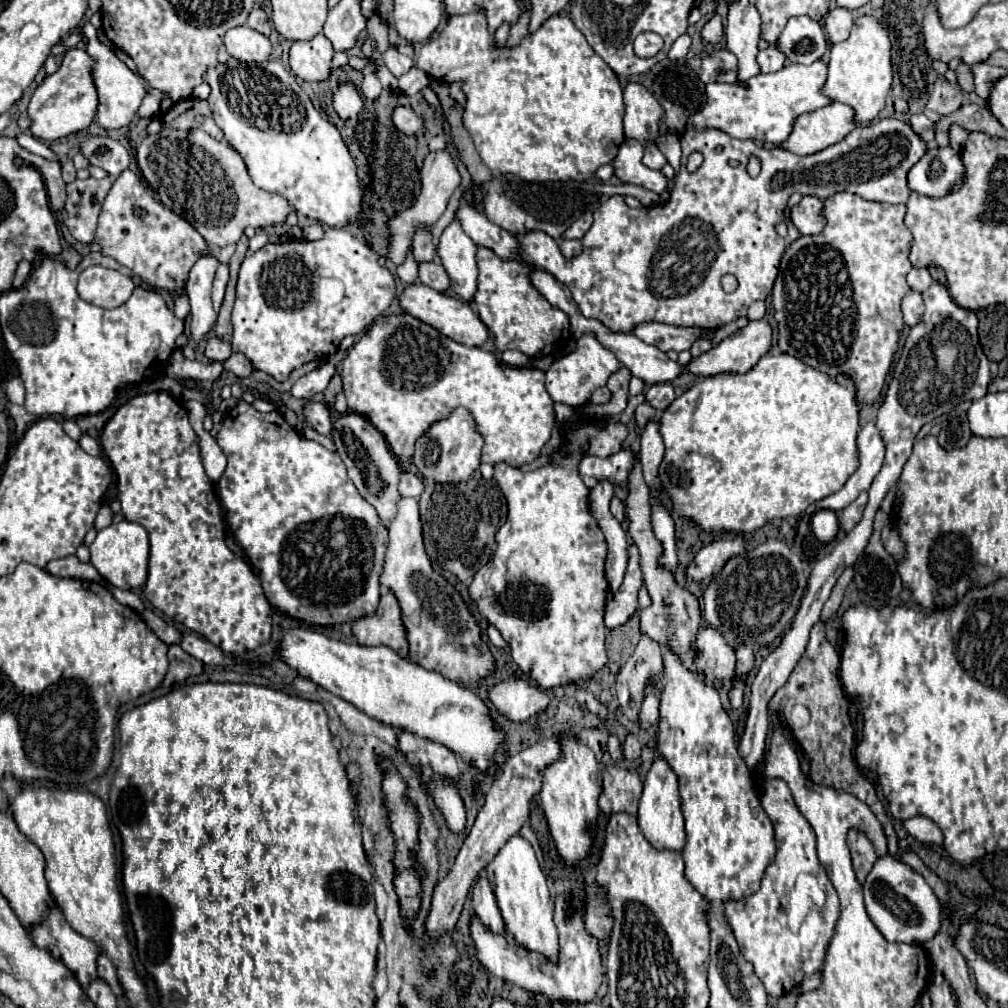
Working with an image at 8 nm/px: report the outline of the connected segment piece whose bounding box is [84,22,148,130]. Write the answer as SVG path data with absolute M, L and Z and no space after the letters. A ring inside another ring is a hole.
M90 22L84 24L84 34L86 34L86 38L88 38L86 50L88 50L88 54L96 60L96 64L94 64L94 68L92 68L92 76L94 76L94 84L96 84L96 88L98 88L98 100L100 100L96 120L98 120L98 124L100 124L102 128L106 128L106 130L122 128L122 126L130 124L130 120L136 116L136 112L138 112L138 108L140 108L140 104L142 104L142 98L146 96L148 84L146 84L146 80L144 80L140 74L132 72L106 44L102 44L102 42L98 40L96 28L94 28Z

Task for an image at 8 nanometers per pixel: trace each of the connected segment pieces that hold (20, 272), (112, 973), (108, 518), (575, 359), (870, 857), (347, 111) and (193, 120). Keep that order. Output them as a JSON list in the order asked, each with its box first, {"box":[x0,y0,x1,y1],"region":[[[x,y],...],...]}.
[{"box":[12,260,32,288],"region":[[[22,260],[20,266],[18,266],[18,270],[16,270],[16,276],[14,276],[12,286],[14,286],[14,288],[22,288],[22,284],[26,282],[26,278],[30,276],[30,272],[32,272],[32,264],[26,262],[26,260]]]},{"box":[98,954,122,996],"region":[[[104,954],[98,956],[98,976],[108,982],[108,986],[112,988],[112,992],[116,996],[122,996],[122,986],[120,986],[118,978],[116,978],[116,968],[114,968],[112,960],[108,956],[104,956]]]},{"box":[94,504,114,531],"region":[[[104,504],[96,516],[96,520],[94,522],[95,529],[100,531],[101,529],[109,526],[112,523],[113,516],[114,514],[110,507],[107,506],[107,504]]]},{"box":[546,334,618,408],"region":[[[586,334],[578,340],[578,346],[572,354],[556,360],[548,372],[546,372],[546,390],[554,402],[578,408],[590,400],[590,394],[604,386],[608,376],[618,370],[618,360],[614,358],[612,352],[608,352],[596,338],[594,334]]]},{"box":[848,830,876,882],"region":[[[852,830],[852,832],[848,832],[848,848],[850,848],[850,854],[852,854],[854,872],[856,872],[858,880],[864,882],[866,874],[872,870],[872,866],[876,862],[874,844],[870,844],[870,838],[864,832]]]},{"box":[334,82,362,120],"region":[[[346,82],[346,84],[338,86],[338,90],[334,94],[334,110],[338,112],[338,116],[342,120],[354,118],[362,110],[362,98],[360,98],[358,90],[354,88],[354,84]]]},{"box":[146,98,224,142],"region":[[[188,98],[188,100],[174,102],[168,112],[160,114],[158,118],[152,118],[152,122],[148,124],[146,132],[156,134],[162,128],[172,128],[172,130],[200,128],[200,130],[208,132],[214,140],[224,142],[224,134],[214,122],[214,116],[210,112],[208,100],[200,100],[200,98]]]}]

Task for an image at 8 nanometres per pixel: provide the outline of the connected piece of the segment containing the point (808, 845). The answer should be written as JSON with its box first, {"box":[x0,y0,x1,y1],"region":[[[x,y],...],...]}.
{"box":[724,780,840,998],"region":[[[766,780],[762,808],[774,826],[776,854],[768,864],[760,890],[746,900],[724,904],[724,916],[736,936],[742,956],[752,962],[768,996],[780,998],[806,976],[822,974],[826,948],[838,922],[840,900],[816,856],[816,836],[798,812],[784,780]]]}

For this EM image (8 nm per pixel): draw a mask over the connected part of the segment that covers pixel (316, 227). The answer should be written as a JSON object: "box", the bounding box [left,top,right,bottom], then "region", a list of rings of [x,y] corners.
{"box":[302,224,324,240],"region":[[[308,224],[308,226],[304,226],[304,236],[302,236],[302,240],[320,240],[324,236],[324,228],[320,226],[320,224]]]}

